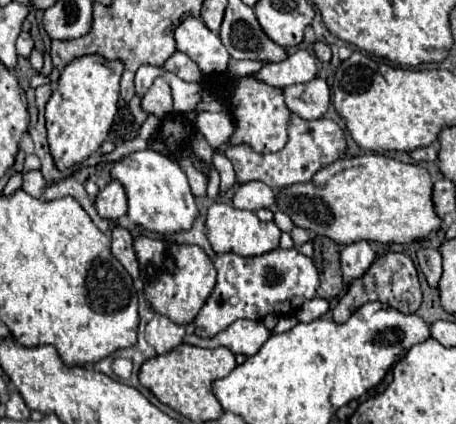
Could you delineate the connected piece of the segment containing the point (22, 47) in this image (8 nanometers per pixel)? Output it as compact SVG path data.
M23 31L23 33L19 35L19 39L17 39L17 53L19 53L21 57L29 59L31 51L33 51L33 39L31 39L31 35L29 35L29 33L25 33L25 31Z

